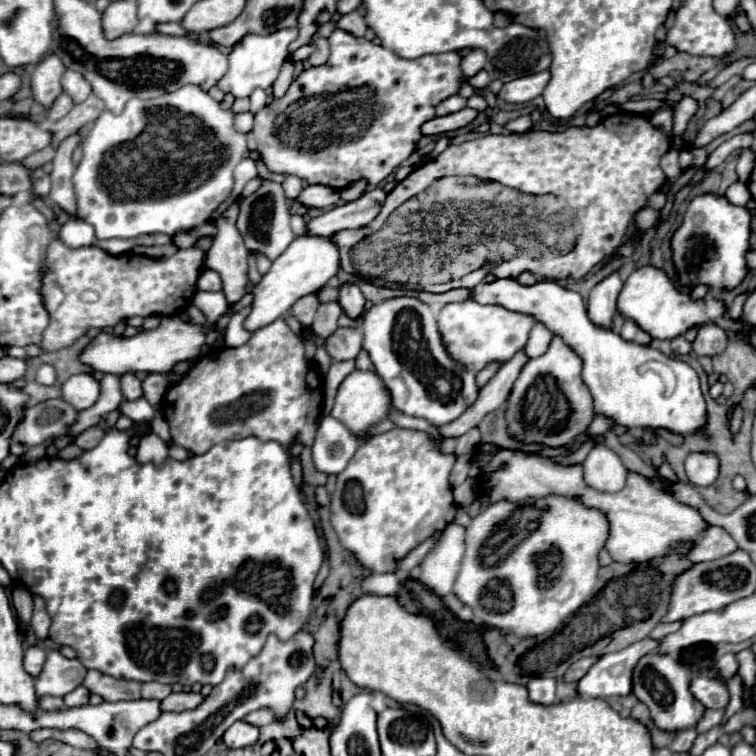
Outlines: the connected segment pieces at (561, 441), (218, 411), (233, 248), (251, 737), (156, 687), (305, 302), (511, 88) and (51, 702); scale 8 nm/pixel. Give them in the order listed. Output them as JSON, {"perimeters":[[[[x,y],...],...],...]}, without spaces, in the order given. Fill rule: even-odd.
{"perimeters":[[[[554,336],[546,354],[530,358],[514,382],[512,396],[506,408],[508,434],[518,436],[522,442],[540,442],[552,448],[560,448],[574,440],[576,434],[588,430],[594,418],[590,390],[582,382],[582,358],[562,338]],[[556,388],[560,394],[556,394]]],[[[278,318],[270,326],[256,330],[254,336],[240,348],[208,352],[208,356],[200,358],[180,382],[166,390],[162,400],[164,402],[160,402],[160,408],[170,424],[172,442],[190,450],[192,454],[204,454],[218,442],[246,436],[274,440],[282,448],[290,448],[292,444],[312,446],[314,434],[318,430],[318,418],[324,406],[324,380],[320,378],[320,372],[314,370],[314,366],[306,360],[302,340],[288,328],[282,318]]],[[[232,204],[222,216],[216,218],[218,234],[216,234],[214,242],[212,242],[212,248],[206,254],[206,268],[220,274],[222,292],[224,292],[228,304],[236,304],[238,300],[242,300],[242,296],[246,294],[246,288],[248,288],[248,250],[246,250],[246,246],[242,242],[242,236],[238,234],[236,216],[238,216],[238,204]]],[[[238,720],[234,722],[226,734],[222,736],[224,744],[228,748],[244,748],[244,746],[252,746],[258,740],[258,728],[254,724],[248,724],[246,720]]],[[[146,682],[142,684],[142,698],[144,700],[162,700],[172,692],[170,686],[160,684],[160,682]]],[[[308,294],[308,296],[300,298],[300,300],[292,306],[292,314],[302,322],[302,326],[310,328],[310,322],[312,322],[318,306],[320,306],[318,296],[316,296],[316,294]]],[[[544,70],[544,72],[538,72],[538,74],[528,74],[528,76],[522,76],[522,78],[516,78],[512,82],[506,82],[500,90],[500,98],[504,98],[506,102],[528,102],[536,96],[542,94],[542,90],[546,88],[550,80],[550,72]]],[[[42,696],[42,698],[38,700],[38,704],[40,704],[40,708],[42,708],[42,710],[48,710],[48,712],[64,708],[62,698],[54,698],[54,696]]]]}

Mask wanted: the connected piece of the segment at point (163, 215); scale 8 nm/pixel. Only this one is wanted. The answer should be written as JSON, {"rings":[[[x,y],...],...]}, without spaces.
{"rings":[[[182,86],[172,94],[162,94],[152,100],[132,98],[120,114],[104,110],[82,142],[84,156],[72,178],[80,206],[76,216],[92,224],[100,240],[136,238],[154,232],[176,234],[206,222],[230,198],[234,184],[232,172],[250,154],[246,134],[234,128],[234,116],[230,108],[222,108],[200,86]]]}

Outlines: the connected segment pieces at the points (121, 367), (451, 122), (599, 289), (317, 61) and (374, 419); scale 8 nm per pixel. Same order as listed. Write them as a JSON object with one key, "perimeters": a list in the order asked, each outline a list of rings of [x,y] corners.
{"perimeters":[[[[164,316],[160,326],[156,330],[138,332],[132,338],[124,336],[108,336],[100,332],[90,346],[82,352],[80,360],[84,364],[90,364],[94,370],[104,374],[116,374],[122,376],[126,372],[160,372],[166,374],[176,362],[182,360],[196,360],[202,352],[202,346],[206,342],[206,330],[202,324],[190,324],[184,322],[180,316]]],[[[464,108],[464,110],[458,110],[454,114],[446,114],[446,116],[436,116],[428,122],[422,124],[422,134],[442,134],[442,132],[450,132],[450,130],[456,130],[456,128],[462,128],[466,126],[468,122],[472,122],[476,118],[476,110],[472,108]]],[[[610,274],[600,284],[596,284],[588,298],[588,318],[600,326],[610,330],[614,316],[618,312],[618,294],[622,292],[622,280],[618,274]]],[[[318,38],[318,40],[316,40],[316,52],[310,56],[308,62],[310,62],[312,66],[322,66],[322,64],[326,64],[328,56],[330,56],[328,40],[326,40],[326,38]]],[[[354,370],[340,384],[334,406],[330,410],[330,416],[340,420],[360,442],[366,442],[370,428],[380,424],[382,420],[386,420],[392,410],[394,408],[392,408],[390,392],[386,390],[382,378],[378,378],[378,374],[372,370]]]]}

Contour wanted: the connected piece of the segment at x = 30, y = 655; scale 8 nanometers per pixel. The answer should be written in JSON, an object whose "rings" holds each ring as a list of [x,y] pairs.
{"rings":[[[30,646],[24,654],[24,670],[32,678],[38,678],[38,674],[42,672],[44,660],[46,660],[46,650],[42,646]]]}

